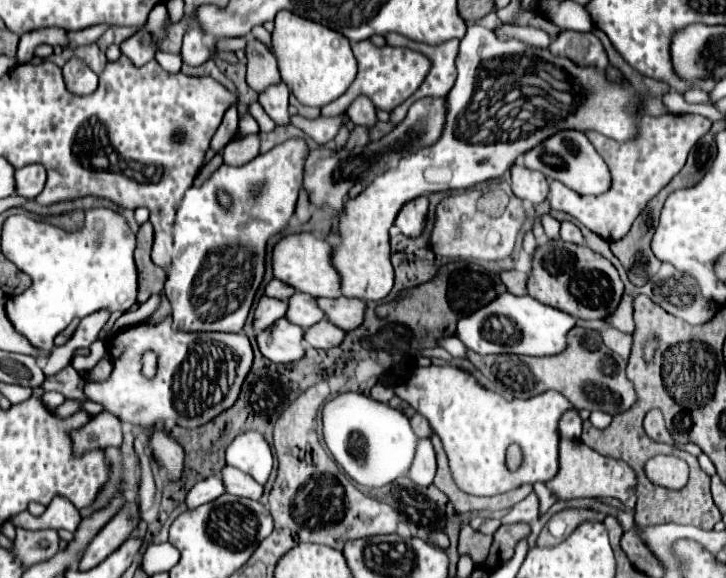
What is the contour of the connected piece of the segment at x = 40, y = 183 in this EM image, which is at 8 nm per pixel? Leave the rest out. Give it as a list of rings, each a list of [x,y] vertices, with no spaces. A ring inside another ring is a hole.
[[[26,165],[16,171],[16,193],[20,197],[32,199],[42,193],[46,185],[46,169],[42,165]]]

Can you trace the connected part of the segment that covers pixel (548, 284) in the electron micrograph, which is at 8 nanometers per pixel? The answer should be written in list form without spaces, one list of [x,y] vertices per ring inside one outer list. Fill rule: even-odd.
[[[556,239],[538,245],[536,255],[532,257],[528,295],[544,305],[574,315],[576,319],[604,319],[618,309],[618,303],[624,295],[624,283],[616,267],[590,247]]]

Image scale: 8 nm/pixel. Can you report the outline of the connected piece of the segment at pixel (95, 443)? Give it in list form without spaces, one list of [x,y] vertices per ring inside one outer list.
[[[108,411],[92,417],[88,425],[84,425],[80,431],[72,431],[74,441],[74,453],[84,453],[88,449],[96,447],[120,447],[122,445],[122,423],[116,415],[110,415]]]

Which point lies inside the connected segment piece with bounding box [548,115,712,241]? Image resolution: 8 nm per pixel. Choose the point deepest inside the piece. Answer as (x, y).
(640, 169)

